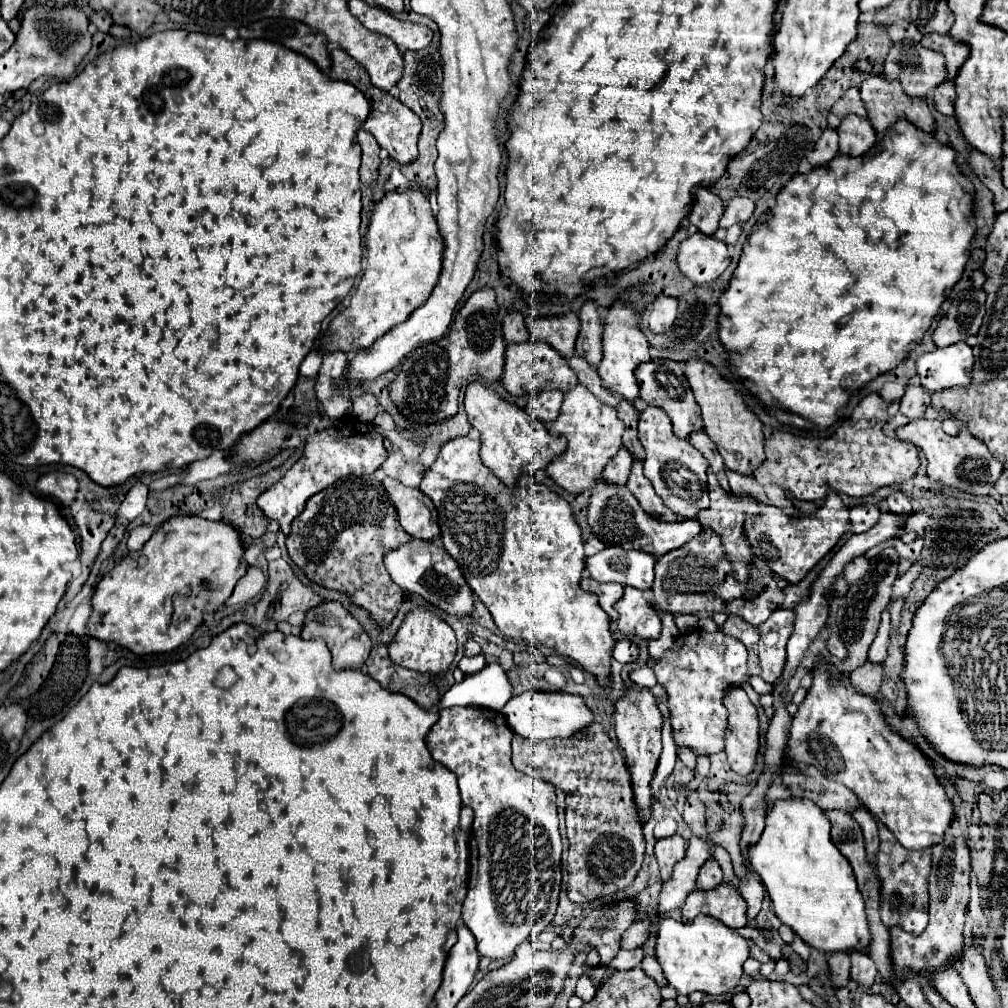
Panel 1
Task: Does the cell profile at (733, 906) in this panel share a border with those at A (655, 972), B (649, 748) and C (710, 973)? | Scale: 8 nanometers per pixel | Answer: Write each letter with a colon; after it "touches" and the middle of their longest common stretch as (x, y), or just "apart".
A: apart
B: apart
C: touches (712, 917)

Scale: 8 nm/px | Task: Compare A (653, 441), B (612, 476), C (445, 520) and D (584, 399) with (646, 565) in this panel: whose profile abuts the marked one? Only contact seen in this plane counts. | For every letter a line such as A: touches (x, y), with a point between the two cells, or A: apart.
A: apart
B: apart
C: touches (585, 565)
D: apart

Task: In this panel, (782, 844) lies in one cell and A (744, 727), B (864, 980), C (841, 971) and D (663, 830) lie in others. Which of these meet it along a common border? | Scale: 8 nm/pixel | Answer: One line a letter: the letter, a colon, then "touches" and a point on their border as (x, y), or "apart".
A: apart
B: touches (859, 952)
C: touches (839, 951)
D: apart

